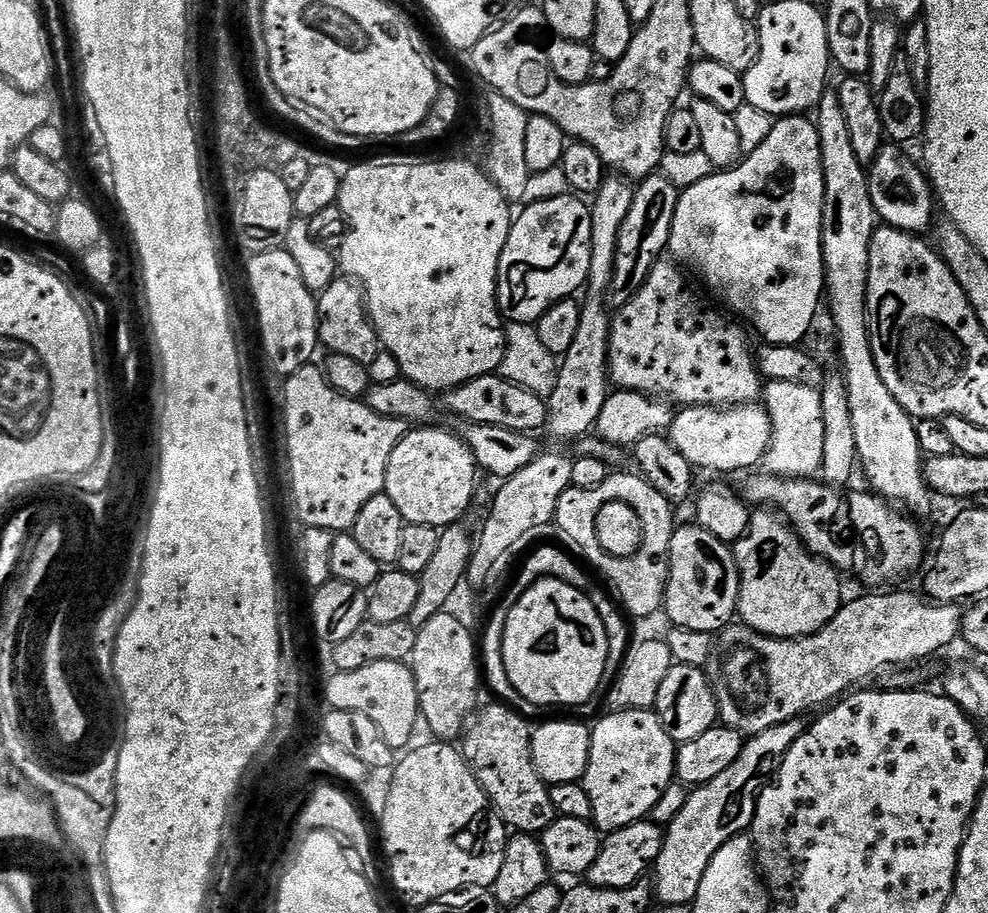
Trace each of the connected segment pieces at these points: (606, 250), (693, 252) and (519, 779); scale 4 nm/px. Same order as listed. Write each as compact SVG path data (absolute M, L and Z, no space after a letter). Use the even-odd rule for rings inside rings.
M605 175L602 186L590 200L592 217L590 218L590 274L586 285L588 297L583 297L580 306L578 335L570 345L570 350L559 361L558 386L554 386L552 395L547 397L547 431L565 432L571 438L587 436L602 414L602 406L610 395L610 373L608 371L608 343L612 329L612 316L607 302L608 287L614 274L614 258L618 254L618 234L626 214L636 197L633 181L619 175Z
M789 115L773 123L766 142L758 150L747 153L735 166L727 170L713 171L712 175L702 178L694 186L680 193L678 210L674 210L674 226L670 230L667 251L671 259L685 269L693 268L704 279L704 284L724 304L729 304L741 321L749 320L756 327L758 335L768 344L799 345L800 339L812 328L816 311L822 308L822 297L826 292L824 283L824 251L822 250L822 206L824 205L824 171L822 170L822 150L815 123L807 115Z
M495 703L489 708L481 707L465 731L462 737L464 759L468 761L468 767L478 783L484 787L488 801L509 829L542 834L558 817L550 802L549 785L545 784L534 766L533 725L528 725L518 713L511 712L503 703Z

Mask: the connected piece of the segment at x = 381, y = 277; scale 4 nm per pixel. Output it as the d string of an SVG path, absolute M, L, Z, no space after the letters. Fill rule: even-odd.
M463 158L453 159L432 160L429 164L356 164L348 173L343 173L338 201L342 214L348 220L348 236L344 239L344 245L338 249L339 267L345 277L357 281L364 289L364 303L368 305L372 329L376 331L383 351L398 358L401 377L432 394L444 394L479 376L493 375L504 357L506 324L500 315L500 305L496 302L496 279L502 250L512 229L514 212L510 210L512 208L507 197L479 163Z

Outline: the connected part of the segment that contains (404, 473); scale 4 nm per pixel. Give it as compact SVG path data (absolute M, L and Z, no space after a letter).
M416 426L401 438L386 466L383 492L398 506L405 524L446 529L465 519L476 492L478 469L474 454L459 435L444 428Z

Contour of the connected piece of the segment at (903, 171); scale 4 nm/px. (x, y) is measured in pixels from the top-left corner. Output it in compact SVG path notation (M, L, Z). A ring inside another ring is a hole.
M891 142L880 149L867 171L870 198L874 203L877 219L883 225L920 236L933 225L936 202L927 175L903 152L905 151L899 145Z

